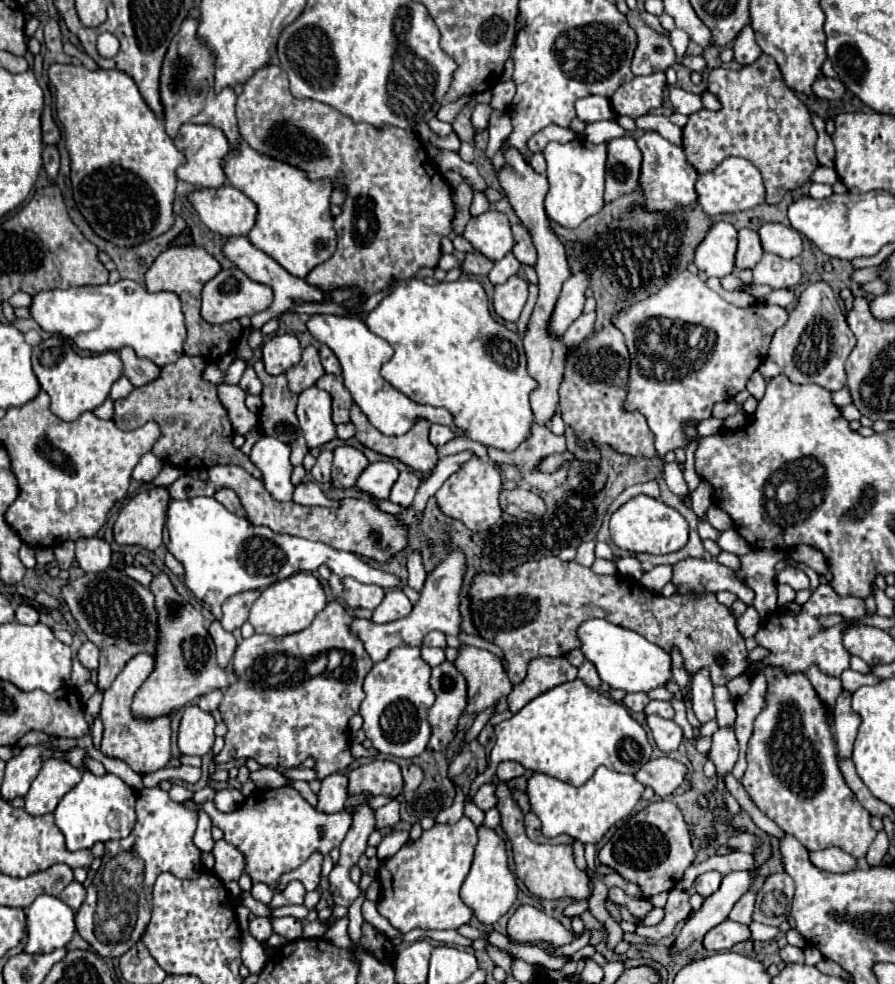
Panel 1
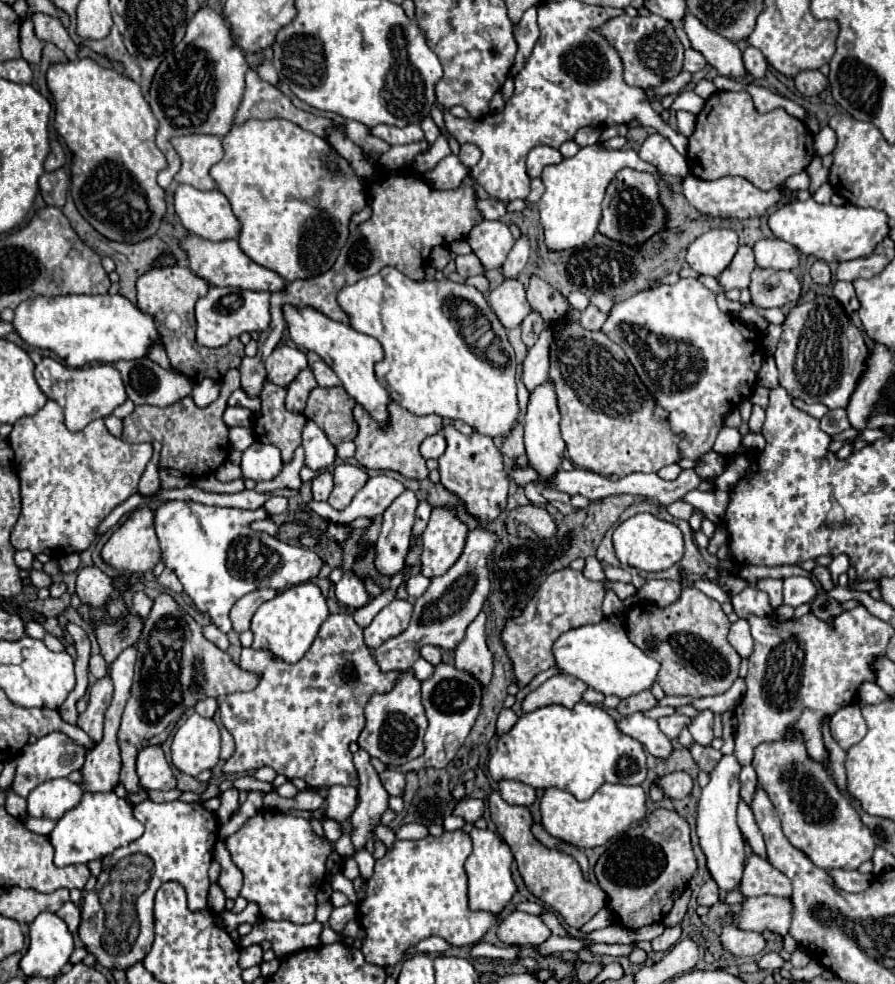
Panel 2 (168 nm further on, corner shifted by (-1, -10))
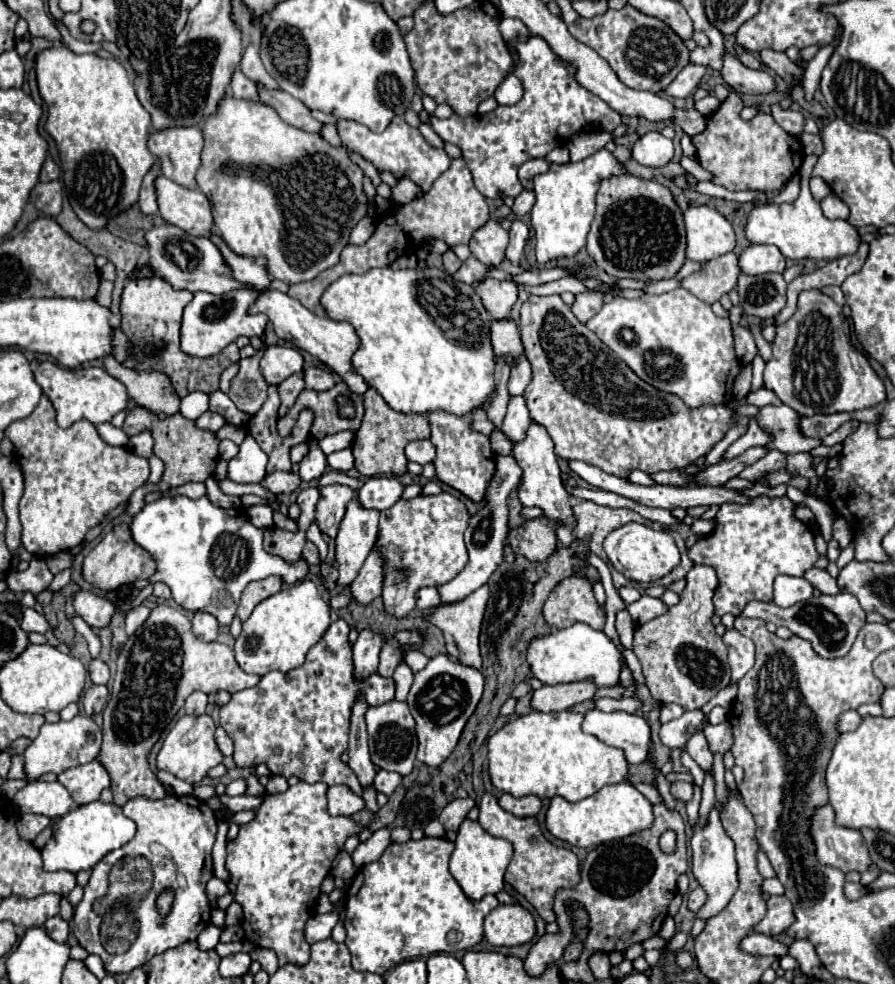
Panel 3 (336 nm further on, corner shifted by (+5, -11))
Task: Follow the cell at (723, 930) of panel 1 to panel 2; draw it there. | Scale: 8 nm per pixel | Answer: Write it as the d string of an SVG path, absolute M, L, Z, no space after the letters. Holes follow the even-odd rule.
M728 924L722 928L720 940L724 948L734 956L756 956L766 948L766 940L762 934L740 930L734 924Z

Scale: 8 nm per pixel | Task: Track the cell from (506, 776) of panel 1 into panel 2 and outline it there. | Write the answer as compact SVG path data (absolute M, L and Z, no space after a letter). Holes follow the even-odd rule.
M502 780L500 782L500 796L504 802L512 806L530 806L536 800L536 790L532 786L526 786L522 782L514 780Z

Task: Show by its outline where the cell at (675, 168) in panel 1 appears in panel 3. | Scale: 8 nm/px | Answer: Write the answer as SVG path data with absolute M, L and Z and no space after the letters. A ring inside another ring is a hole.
M658 131L642 135L632 147L632 159L644 167L664 167L674 157L674 145Z

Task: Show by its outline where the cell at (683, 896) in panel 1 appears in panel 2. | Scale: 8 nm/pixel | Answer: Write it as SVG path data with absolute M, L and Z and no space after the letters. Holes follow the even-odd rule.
M680 926L666 928L666 932L664 932L664 934L660 934L658 938L654 938L654 940L652 940L652 948L654 948L654 950L670 950L670 948L678 942L680 934L682 934Z

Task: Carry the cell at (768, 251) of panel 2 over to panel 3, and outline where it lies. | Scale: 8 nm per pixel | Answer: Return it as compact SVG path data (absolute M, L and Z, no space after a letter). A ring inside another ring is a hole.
M750 245L740 255L740 269L746 275L764 275L770 271L782 273L786 269L786 257L776 245Z

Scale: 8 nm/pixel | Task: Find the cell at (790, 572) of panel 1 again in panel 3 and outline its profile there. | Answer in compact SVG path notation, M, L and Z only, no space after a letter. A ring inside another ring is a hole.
M778 575L774 581L774 603L778 607L792 607L798 601L812 597L812 585L804 577Z

